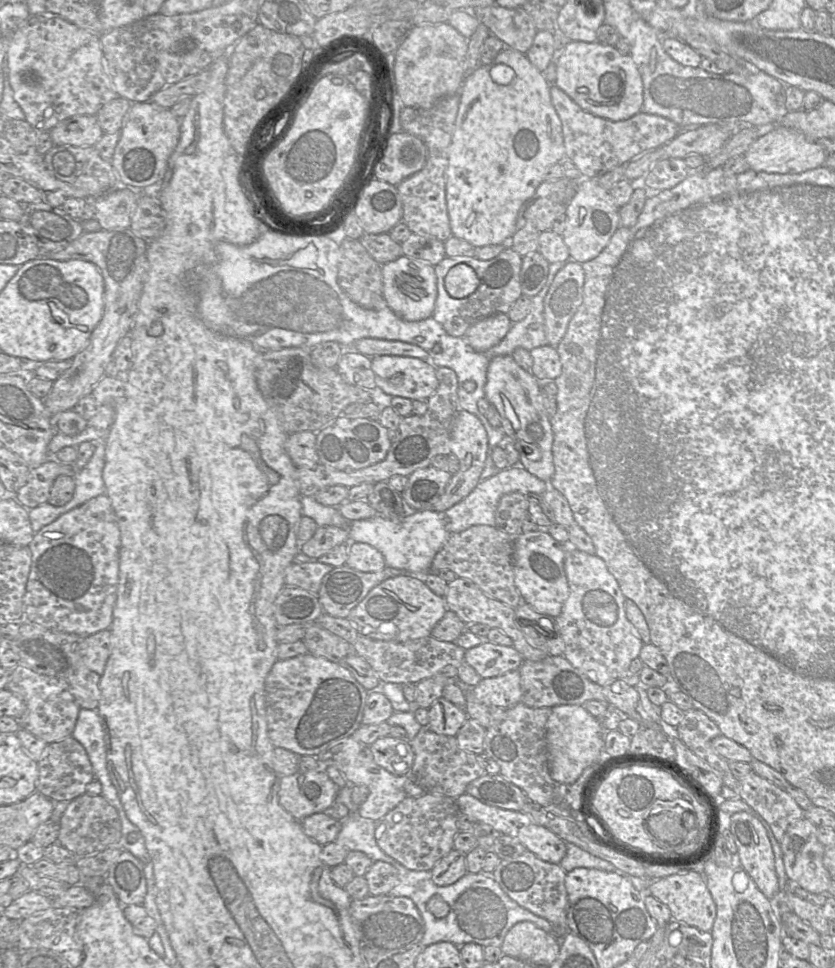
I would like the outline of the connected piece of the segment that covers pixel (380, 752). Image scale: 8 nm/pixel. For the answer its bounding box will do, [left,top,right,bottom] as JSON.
[369,736,414,776]

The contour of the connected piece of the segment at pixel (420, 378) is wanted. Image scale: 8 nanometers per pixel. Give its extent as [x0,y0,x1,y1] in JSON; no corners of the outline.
[371,355,438,400]

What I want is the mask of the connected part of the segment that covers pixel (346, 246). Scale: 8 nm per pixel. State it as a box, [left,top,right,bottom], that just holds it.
[337,237,387,309]

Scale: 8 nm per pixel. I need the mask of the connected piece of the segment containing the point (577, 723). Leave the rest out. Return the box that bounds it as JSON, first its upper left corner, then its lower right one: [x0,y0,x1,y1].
[546,705,605,784]

